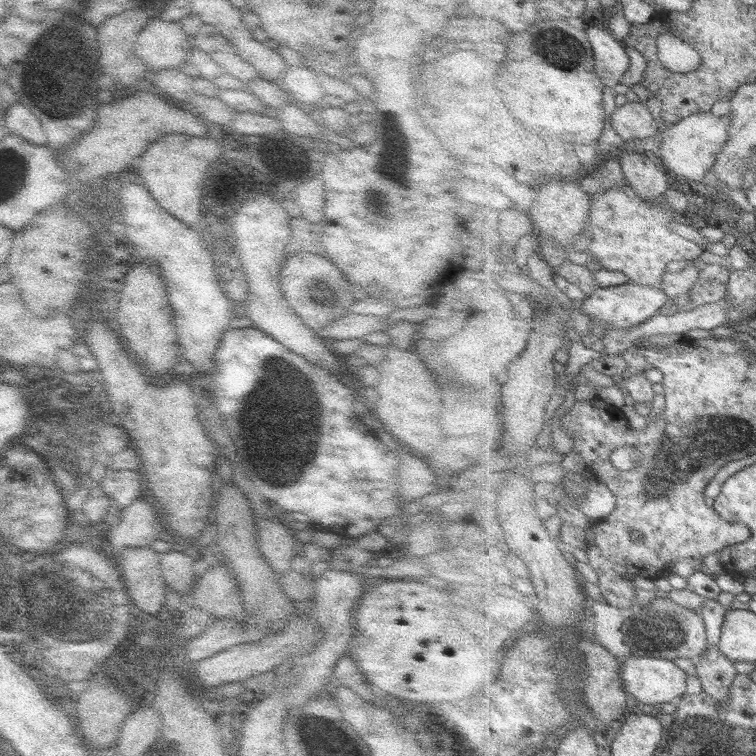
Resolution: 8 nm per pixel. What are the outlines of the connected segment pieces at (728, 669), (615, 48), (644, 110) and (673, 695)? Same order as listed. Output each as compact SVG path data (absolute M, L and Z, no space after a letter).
M711 646L696 668L704 693L717 701L729 700L733 684L738 678L738 670L736 670L736 664L724 654L720 646Z
M588 27L589 39L593 44L598 74L607 86L618 86L632 66L631 57L626 44L610 29Z
M628 101L612 114L612 125L625 142L647 140L660 134L661 124L645 101Z
M633 655L623 663L626 690L644 704L678 702L688 694L688 672L666 658Z

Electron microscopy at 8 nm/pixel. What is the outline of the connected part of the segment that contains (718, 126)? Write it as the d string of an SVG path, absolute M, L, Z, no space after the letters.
M711 111L694 114L682 119L678 124L662 133L660 148L655 152L660 164L673 177L674 183L682 178L693 185L694 182L707 181L706 174L714 170L718 155L726 150L726 144L730 142L730 128L733 116L716 116Z

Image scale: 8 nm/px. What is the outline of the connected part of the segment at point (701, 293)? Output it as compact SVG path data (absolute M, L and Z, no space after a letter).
M714 263L706 265L694 285L694 290L690 292L692 304L686 306L684 310L689 311L725 298L729 293L728 281L731 274L726 268L723 269L722 265Z

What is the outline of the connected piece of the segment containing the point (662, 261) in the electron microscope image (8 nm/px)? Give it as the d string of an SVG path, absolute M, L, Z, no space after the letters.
M630 184L628 186L617 186L606 192L601 192L593 196L591 204L591 217L588 221L585 237L589 240L588 252L591 252L593 260L600 263L602 268L623 272L630 277L632 283L641 283L644 286L657 287L663 289L666 268L670 262L680 260L698 259L705 251L705 247L692 240L687 240L680 234L670 229L670 223L680 220L675 212L663 199L657 202L650 202L642 198L637 190Z

